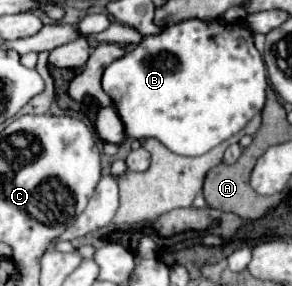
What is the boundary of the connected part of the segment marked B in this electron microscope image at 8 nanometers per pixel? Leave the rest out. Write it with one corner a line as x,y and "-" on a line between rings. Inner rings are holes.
219,17
183,19
163,27
157,35
145,35
133,51
103,71
103,91
111,97
125,125
125,135
131,139
155,137
177,155
203,155
239,133
265,107
267,85
267,67
255,49
253,33

